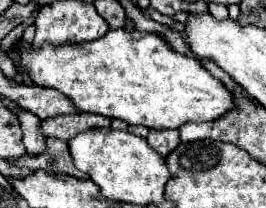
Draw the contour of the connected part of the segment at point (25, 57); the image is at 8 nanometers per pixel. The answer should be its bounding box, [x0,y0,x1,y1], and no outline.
[16,29,234,129]

